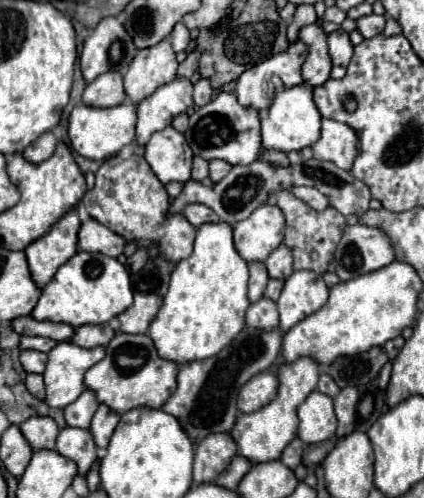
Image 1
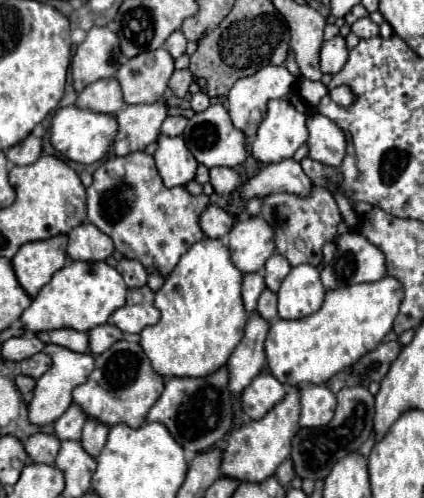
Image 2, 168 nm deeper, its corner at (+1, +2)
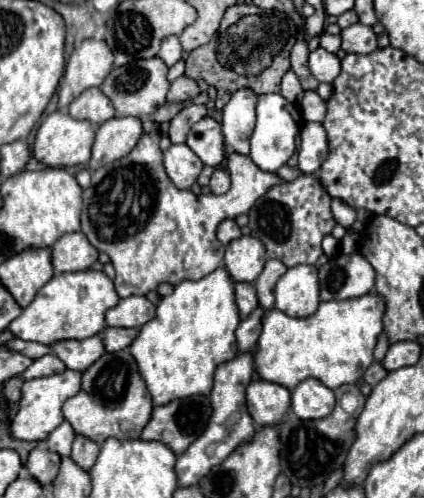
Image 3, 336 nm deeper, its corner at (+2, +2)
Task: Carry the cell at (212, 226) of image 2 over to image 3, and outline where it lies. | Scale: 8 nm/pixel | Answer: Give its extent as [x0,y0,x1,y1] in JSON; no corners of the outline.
[216,219,242,245]

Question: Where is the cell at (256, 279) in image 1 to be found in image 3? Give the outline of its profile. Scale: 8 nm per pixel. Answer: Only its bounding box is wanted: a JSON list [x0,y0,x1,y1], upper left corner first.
[234,281,258,317]

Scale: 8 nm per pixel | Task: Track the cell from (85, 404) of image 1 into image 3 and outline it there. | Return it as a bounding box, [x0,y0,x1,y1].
[46,421,76,457]

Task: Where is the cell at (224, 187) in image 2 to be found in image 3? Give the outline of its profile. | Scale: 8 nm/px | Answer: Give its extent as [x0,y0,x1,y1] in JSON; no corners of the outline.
[210,169,230,195]

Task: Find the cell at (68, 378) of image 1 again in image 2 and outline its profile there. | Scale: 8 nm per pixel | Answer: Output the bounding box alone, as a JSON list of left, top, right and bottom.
[29,345,93,427]

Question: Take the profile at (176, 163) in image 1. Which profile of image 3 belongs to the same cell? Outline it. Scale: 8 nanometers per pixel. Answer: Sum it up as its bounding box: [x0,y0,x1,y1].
[164,143,204,189]

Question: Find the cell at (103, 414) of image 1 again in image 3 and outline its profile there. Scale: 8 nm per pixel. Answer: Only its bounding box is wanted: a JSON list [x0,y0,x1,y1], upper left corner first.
[72,435,100,471]

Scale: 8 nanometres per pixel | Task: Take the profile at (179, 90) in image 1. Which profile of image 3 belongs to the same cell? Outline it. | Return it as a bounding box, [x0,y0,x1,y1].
[90,117,144,169]

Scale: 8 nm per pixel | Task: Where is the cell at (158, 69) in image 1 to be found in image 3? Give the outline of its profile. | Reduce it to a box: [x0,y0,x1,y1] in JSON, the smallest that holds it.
[100,57,170,119]

